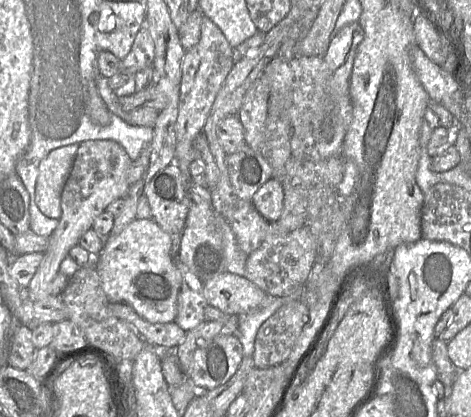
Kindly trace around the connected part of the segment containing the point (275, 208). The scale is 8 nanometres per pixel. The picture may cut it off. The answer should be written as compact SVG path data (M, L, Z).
M271 177L250 201L267 221L278 222L284 207L284 190L280 180Z

